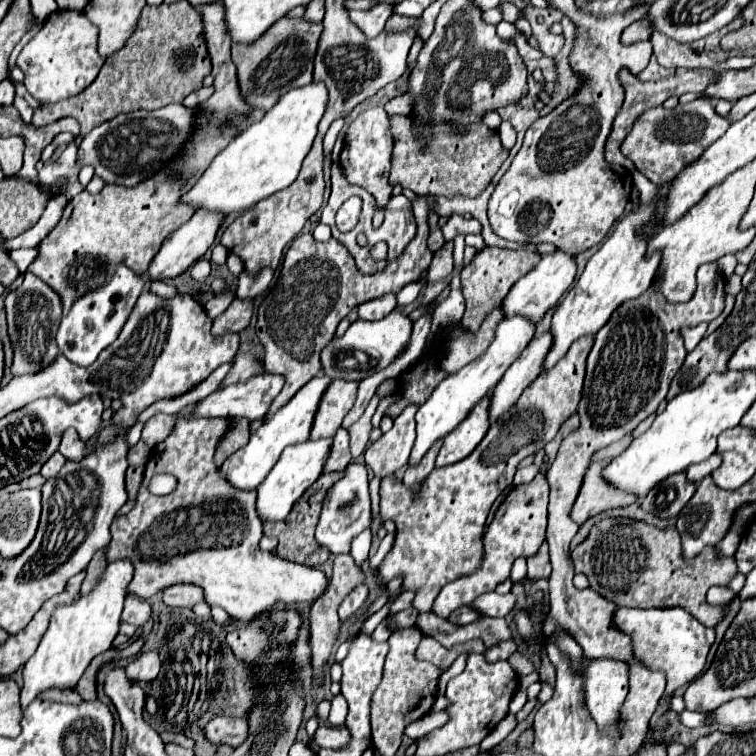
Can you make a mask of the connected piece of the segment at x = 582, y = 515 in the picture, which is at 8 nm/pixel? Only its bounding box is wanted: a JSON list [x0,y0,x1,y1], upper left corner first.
[570,461,634,525]

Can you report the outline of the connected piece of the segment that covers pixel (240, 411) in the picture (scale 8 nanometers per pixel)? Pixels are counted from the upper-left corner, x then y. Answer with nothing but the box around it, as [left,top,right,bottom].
[194,373,284,417]

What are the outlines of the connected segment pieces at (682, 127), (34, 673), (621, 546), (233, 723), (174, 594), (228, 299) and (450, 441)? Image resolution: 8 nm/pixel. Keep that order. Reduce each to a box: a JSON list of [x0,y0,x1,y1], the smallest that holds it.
[[622,97,730,183],[20,561,132,709],[572,519,736,627],[206,717,248,747],[164,585,204,607],[204,291,234,319],[436,397,488,467]]

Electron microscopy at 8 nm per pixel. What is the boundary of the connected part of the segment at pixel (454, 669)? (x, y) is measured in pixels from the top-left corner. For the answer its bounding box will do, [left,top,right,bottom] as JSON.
[439,654,468,689]

